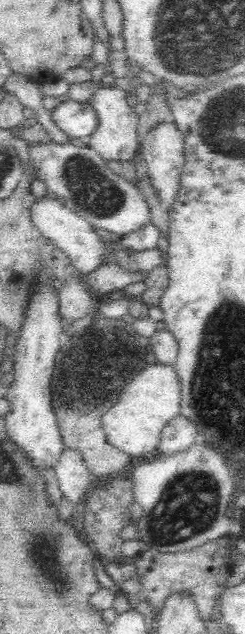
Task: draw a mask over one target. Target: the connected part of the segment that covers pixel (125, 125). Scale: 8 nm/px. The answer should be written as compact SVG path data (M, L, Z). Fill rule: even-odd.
M95 84L94 95L89 103L94 106L100 118L100 125L92 135L88 145L94 148L107 162L108 161L125 161L135 160L141 144L138 144L140 135L138 135L139 115L136 114L134 107L130 107L126 102L128 93L126 90L108 86L106 84Z

